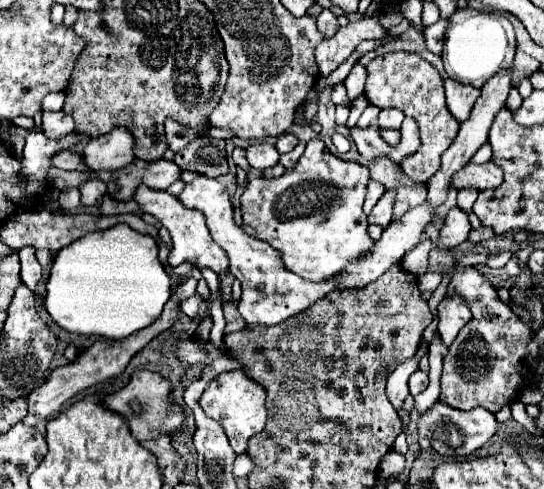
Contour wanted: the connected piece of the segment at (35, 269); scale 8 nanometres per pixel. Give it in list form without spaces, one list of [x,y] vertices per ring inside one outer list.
[[[26,246],[26,248],[22,248],[22,250],[18,252],[21,264],[20,280],[22,280],[22,284],[28,286],[32,292],[36,292],[36,284],[38,284],[40,278],[42,278],[42,266],[38,264],[34,252],[36,252],[36,250],[32,250],[30,246]]]

